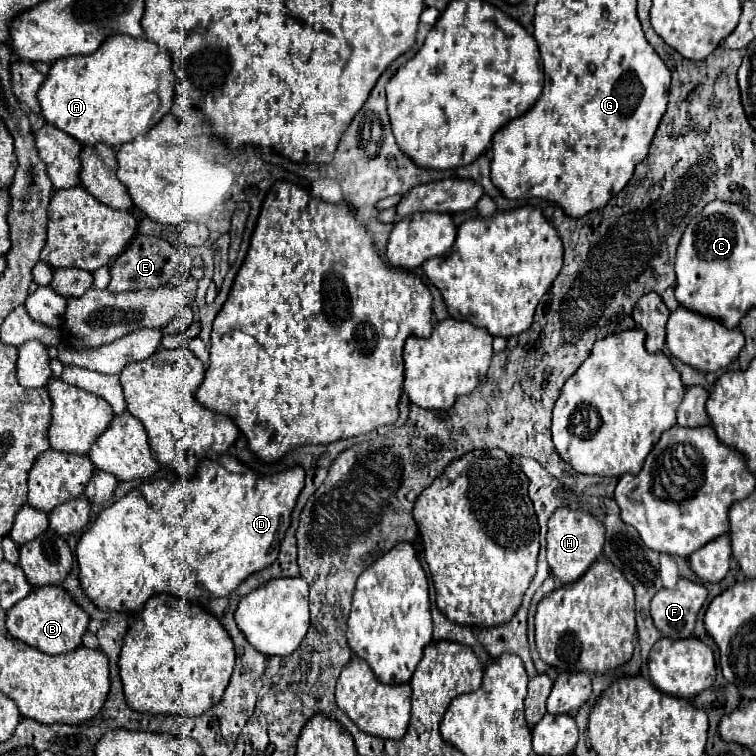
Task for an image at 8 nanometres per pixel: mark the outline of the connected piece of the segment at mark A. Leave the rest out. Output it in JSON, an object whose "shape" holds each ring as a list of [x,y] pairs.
{"shape":[[[126,34],[108,36],[96,54],[68,56],[54,62],[38,90],[46,122],[52,122],[86,146],[96,142],[120,146],[138,134],[146,134],[172,110],[174,96],[176,78],[168,52],[146,38]]]}

